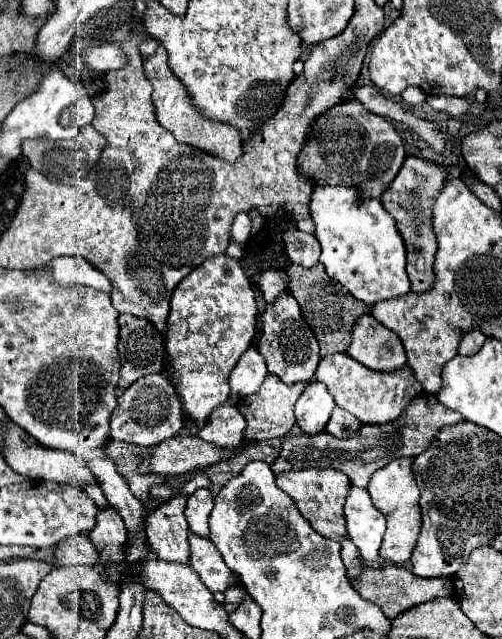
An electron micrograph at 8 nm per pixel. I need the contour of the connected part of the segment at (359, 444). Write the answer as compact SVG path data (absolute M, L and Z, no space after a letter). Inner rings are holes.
M418 398L414 400L400 418L396 418L390 424L364 424L358 432L356 438L350 440L340 440L334 436L328 436L326 432L320 432L316 436L288 436L282 442L282 450L278 454L278 458L270 464L272 472L278 476L282 472L288 470L302 470L302 468L334 468L344 472L352 484L356 484L358 488L366 488L372 474L386 466L390 460L402 458L402 456L418 456L422 454L432 440L436 438L436 434L444 428L444 426L452 426L462 422L464 416L460 412L448 410L446 406L438 404L434 408L426 406L426 398Z

